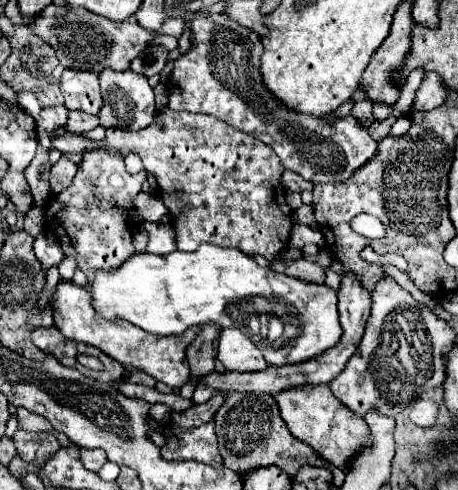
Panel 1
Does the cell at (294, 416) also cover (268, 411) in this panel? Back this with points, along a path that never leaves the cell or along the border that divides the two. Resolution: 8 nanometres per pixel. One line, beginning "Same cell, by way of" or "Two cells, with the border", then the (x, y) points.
Two cells, with the border (274, 396), (276, 403), (279, 405), (282, 419), (284, 419), (285, 424), (288, 426), (290, 433), (306, 443), (306, 445), (310, 445), (326, 461)

